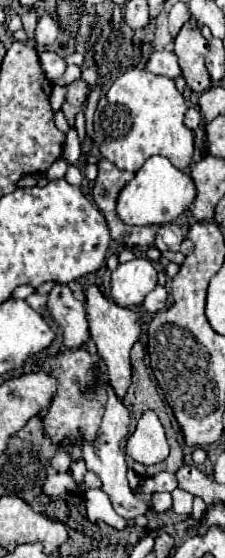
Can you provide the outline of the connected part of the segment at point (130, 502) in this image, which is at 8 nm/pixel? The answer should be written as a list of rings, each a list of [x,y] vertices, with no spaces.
[[[110,387],[106,391],[108,391],[108,405],[106,405],[108,411],[104,413],[104,419],[102,419],[102,425],[98,431],[98,439],[94,443],[82,443],[82,457],[86,461],[86,467],[100,477],[102,491],[110,497],[114,511],[126,519],[136,519],[138,515],[146,515],[150,511],[150,507],[132,493],[132,489],[128,487],[128,481],[126,481],[126,457],[120,447],[120,439],[128,437],[130,413]]]

